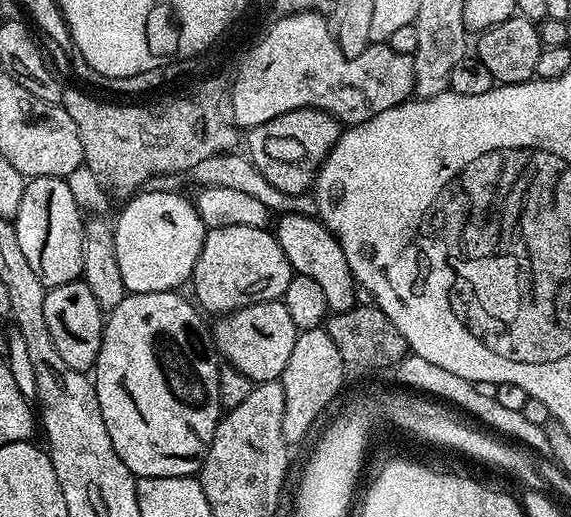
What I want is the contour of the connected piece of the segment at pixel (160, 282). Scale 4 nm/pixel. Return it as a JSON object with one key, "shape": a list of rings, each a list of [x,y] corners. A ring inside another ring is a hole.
{"shape":[[[141,190],[131,196],[123,204],[120,216],[114,220],[114,246],[117,250],[118,273],[122,273],[122,281],[128,293],[158,293],[159,291],[176,291],[187,284],[194,273],[194,265],[198,261],[198,253],[202,253],[202,245],[206,228],[202,217],[196,212],[195,202],[191,198],[183,199],[172,191]]]}

